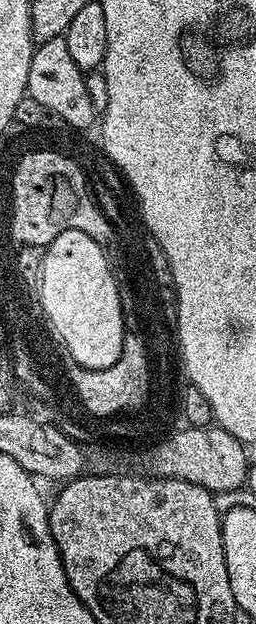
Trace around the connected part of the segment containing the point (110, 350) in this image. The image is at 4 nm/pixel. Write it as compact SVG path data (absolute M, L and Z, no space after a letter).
M61 231L61 235L57 235L57 239L53 239L47 244L44 251L44 259L40 263L39 271L39 291L40 303L42 305L42 316L47 316L47 321L51 324L51 329L56 333L58 340L65 347L69 347L67 355L71 361L75 360L74 364L80 369L104 369L105 367L113 367L113 363L117 363L117 359L121 355L121 347L123 346L123 321L121 302L119 301L119 284L115 281L112 273L112 262L107 262L108 254L105 252L102 244L92 234L85 231Z

